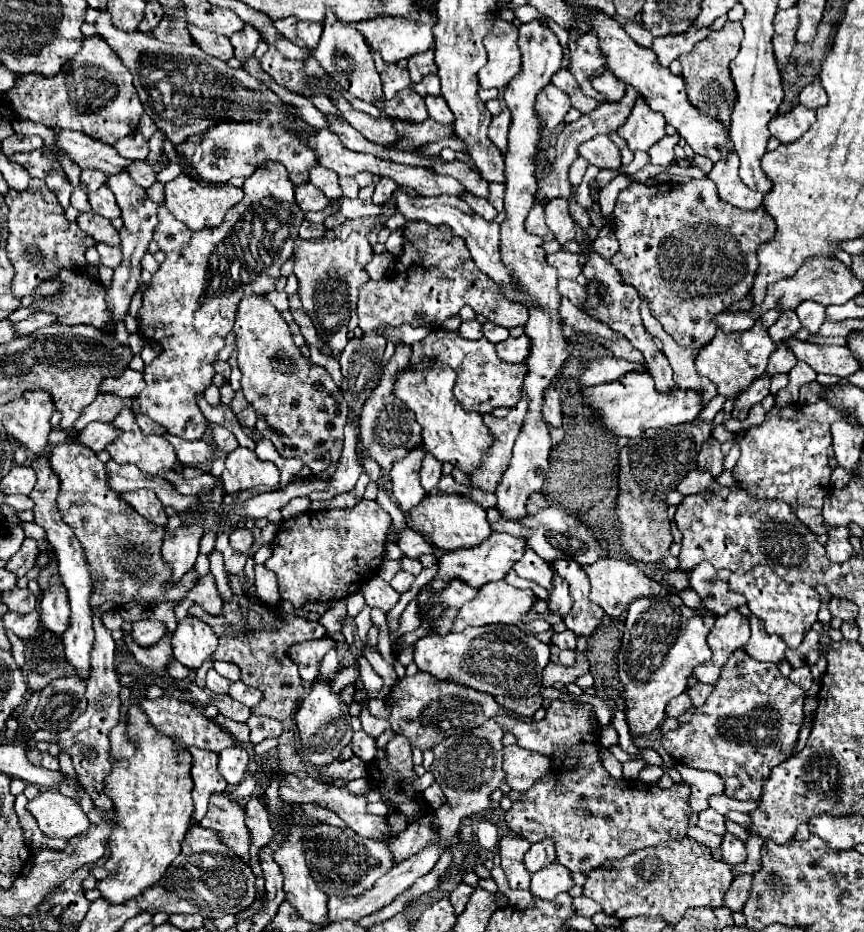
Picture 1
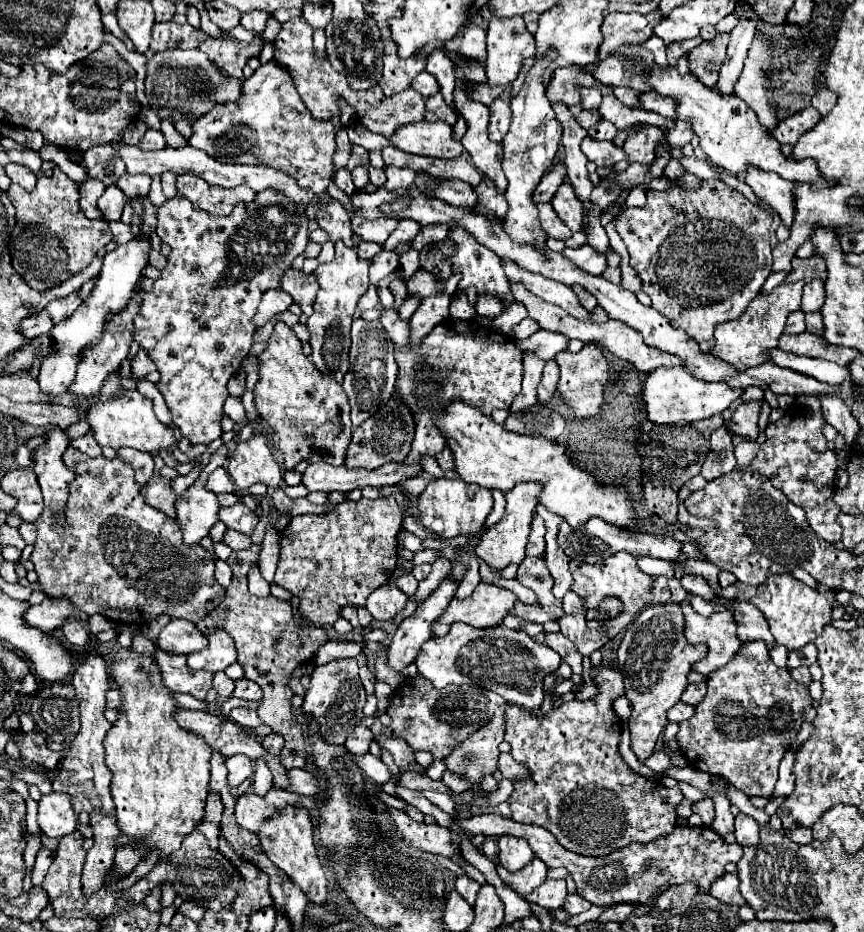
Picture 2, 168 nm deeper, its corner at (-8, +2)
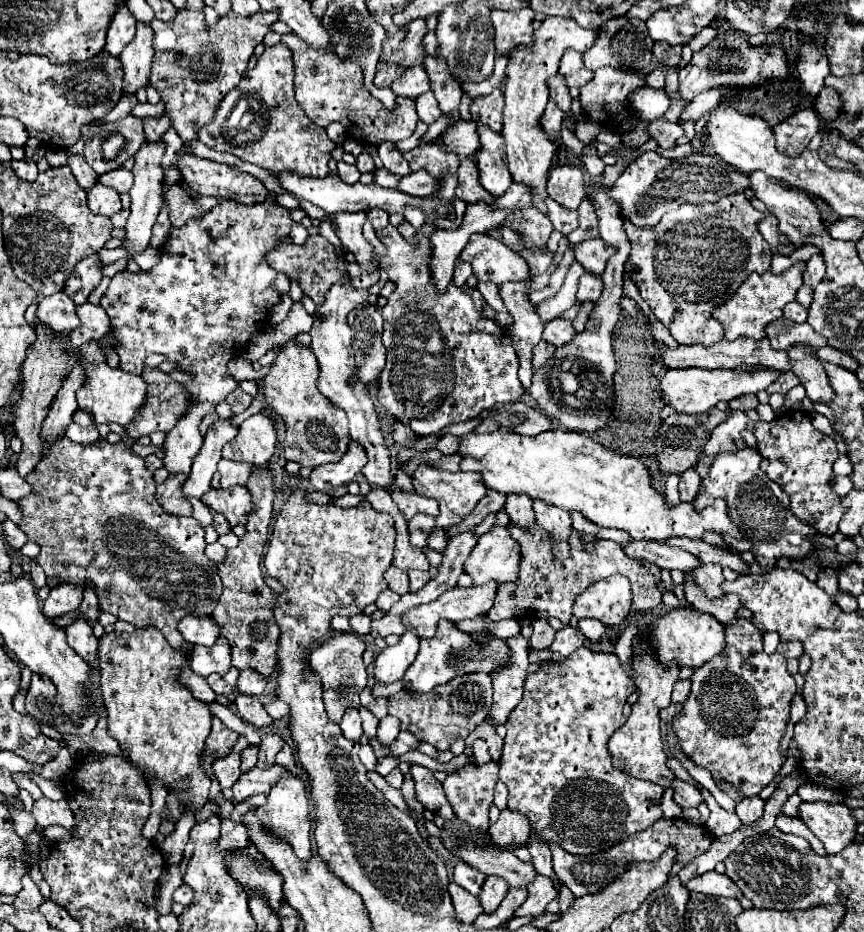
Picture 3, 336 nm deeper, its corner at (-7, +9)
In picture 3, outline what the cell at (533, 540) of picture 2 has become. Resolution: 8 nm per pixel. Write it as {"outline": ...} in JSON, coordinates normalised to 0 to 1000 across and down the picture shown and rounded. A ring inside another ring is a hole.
{"outline":[[[588,532],[583,543],[588,545],[586,549],[597,564],[609,567],[609,564],[620,562],[620,554],[618,554],[618,547],[616,547],[616,536],[611,532]]]}

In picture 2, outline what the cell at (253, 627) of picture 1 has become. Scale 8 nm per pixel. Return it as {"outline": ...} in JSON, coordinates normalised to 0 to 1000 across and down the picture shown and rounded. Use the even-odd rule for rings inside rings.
{"outline":[[[291,585],[284,591],[270,591],[263,600],[265,608],[270,611],[270,623],[263,630],[263,638],[251,653],[247,653],[237,664],[230,666],[230,677],[235,681],[258,675],[263,677],[274,696],[274,711],[281,716],[284,726],[295,731],[304,739],[304,750],[297,761],[297,767],[304,776],[309,776],[318,786],[328,789],[330,802],[325,804],[328,814],[337,814],[337,823],[353,823],[353,791],[348,778],[344,776],[341,767],[337,765],[337,739],[332,737],[334,726],[339,724],[341,716],[362,707],[367,696],[378,690],[378,679],[372,673],[348,671],[341,664],[339,651],[332,645],[323,645],[316,638],[309,643],[295,641],[286,632],[286,615],[291,608],[300,606],[300,585]]]}

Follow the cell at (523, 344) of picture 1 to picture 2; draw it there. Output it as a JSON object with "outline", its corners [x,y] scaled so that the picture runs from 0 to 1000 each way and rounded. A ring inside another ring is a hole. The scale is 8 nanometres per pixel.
{"outline":[[[624,353],[622,357],[617,357],[615,362],[610,362],[608,366],[598,366],[601,374],[603,377],[617,377],[622,379],[626,385],[635,387],[635,385],[642,385],[645,379],[649,379],[652,374],[656,374],[659,366],[654,359],[647,359],[642,355],[631,355],[631,353]]]}

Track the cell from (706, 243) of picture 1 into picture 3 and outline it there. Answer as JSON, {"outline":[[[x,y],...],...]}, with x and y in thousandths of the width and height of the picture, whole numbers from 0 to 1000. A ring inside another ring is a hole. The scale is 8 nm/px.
{"outline":[[[852,206],[833,212],[833,225],[829,219],[787,219],[775,230],[775,247],[766,240],[741,245],[722,236],[722,247],[731,260],[725,294],[785,369],[824,371],[833,367],[838,356],[836,348],[824,341],[824,333],[845,322],[870,292],[891,290],[894,268],[877,249],[882,234],[884,230],[868,215]]]}

